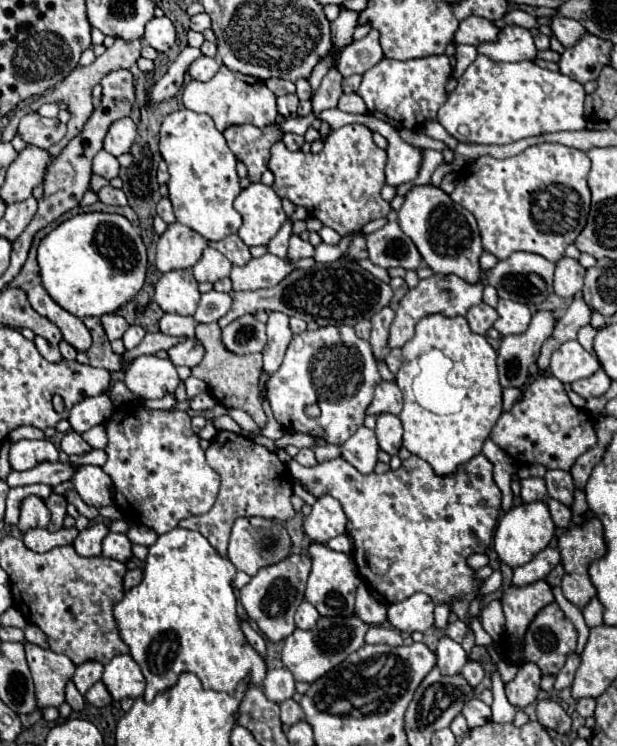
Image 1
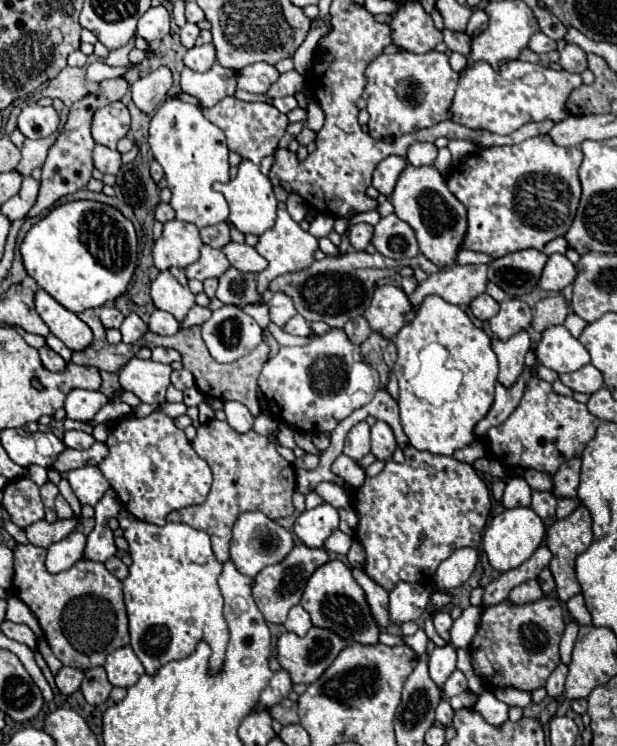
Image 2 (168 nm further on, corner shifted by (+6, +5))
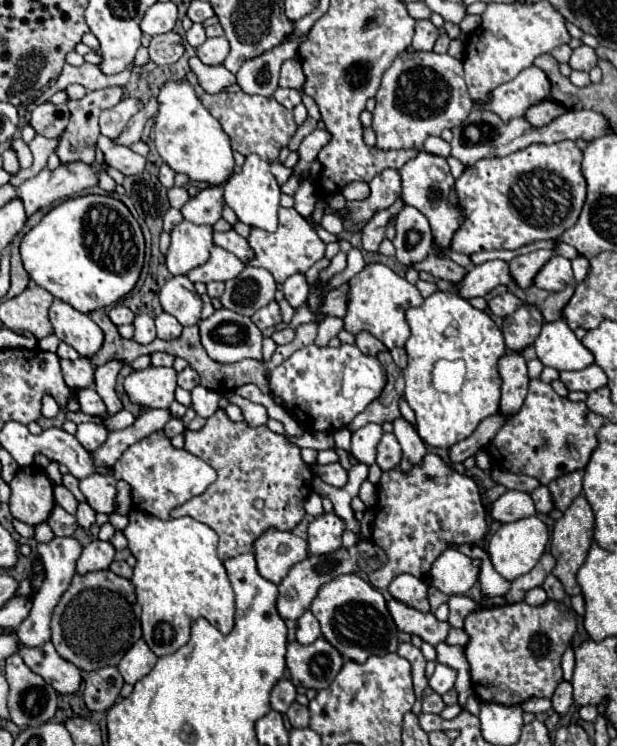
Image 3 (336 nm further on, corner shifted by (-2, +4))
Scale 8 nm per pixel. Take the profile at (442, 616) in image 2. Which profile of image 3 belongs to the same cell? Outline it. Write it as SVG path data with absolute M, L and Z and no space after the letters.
M395 598L389 600L387 606L391 612L391 618L395 620L395 624L401 632L417 634L417 636L421 636L421 640L425 640L433 646L443 642L451 630L449 622L439 622L431 612L423 614L415 608L409 608L409 606L397 602Z

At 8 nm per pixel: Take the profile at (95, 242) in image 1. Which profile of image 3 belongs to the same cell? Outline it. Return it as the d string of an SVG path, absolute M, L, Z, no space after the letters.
M79 196L69 198L49 210L41 222L31 228L21 242L21 258L31 280L51 292L55 298L71 304L79 312L93 312L97 308L111 306L125 298L139 280L143 268L145 240L139 222L131 216L129 208L113 196Z

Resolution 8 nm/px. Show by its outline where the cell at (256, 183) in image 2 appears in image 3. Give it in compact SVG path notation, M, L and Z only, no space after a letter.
M249 154L245 158L243 170L239 174L233 174L233 178L225 184L227 206L233 208L237 218L243 224L249 224L251 228L261 228L267 232L277 230L277 226L279 226L279 220L277 220L279 198L281 198L281 190L279 190L279 184L269 170L269 162L261 160L257 154Z

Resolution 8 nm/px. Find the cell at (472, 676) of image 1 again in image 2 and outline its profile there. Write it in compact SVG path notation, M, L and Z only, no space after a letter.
M457 669L457 671L453 671L453 675L447 679L447 683L443 685L443 697L445 699L449 699L449 697L455 697L455 695L459 695L459 693L463 693L463 691L467 691L467 679L465 679L465 675Z

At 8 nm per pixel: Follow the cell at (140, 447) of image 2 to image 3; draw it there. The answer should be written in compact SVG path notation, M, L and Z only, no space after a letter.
M157 430L123 452L113 466L113 478L125 480L131 486L135 510L169 520L169 512L177 506L183 506L197 494L203 494L217 480L217 472L201 458L189 454L185 448L173 448L165 432Z

